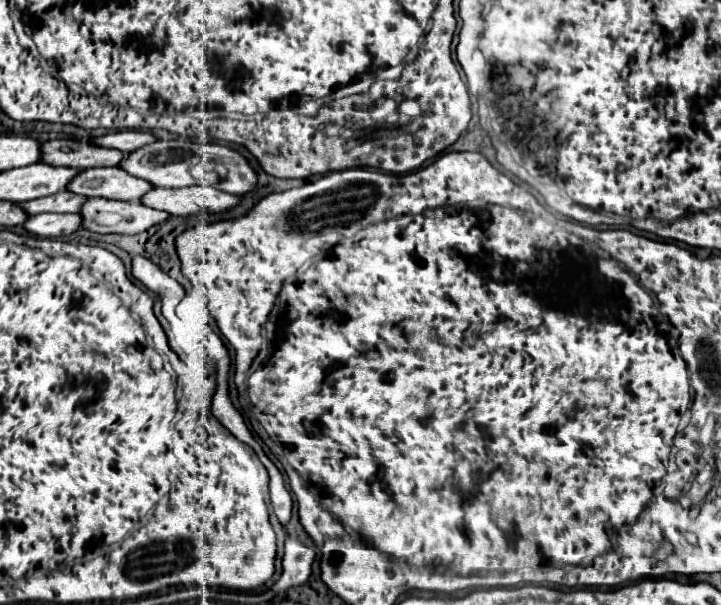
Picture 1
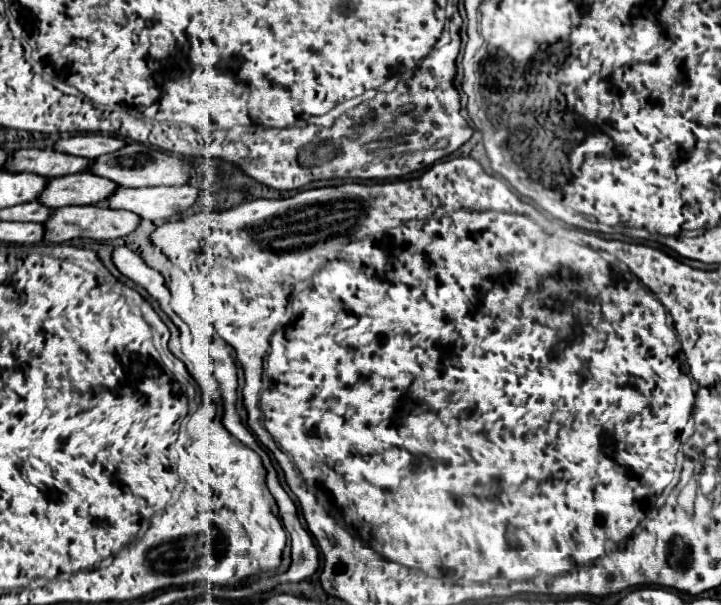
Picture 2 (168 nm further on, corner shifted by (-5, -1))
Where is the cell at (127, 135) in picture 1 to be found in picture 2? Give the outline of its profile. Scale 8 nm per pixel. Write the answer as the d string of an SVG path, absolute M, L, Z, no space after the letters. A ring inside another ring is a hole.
M79 134L71 138L59 138L53 144L53 150L71 154L71 156L83 156L83 158L97 158L109 152L115 152L123 148L125 144L109 134Z

